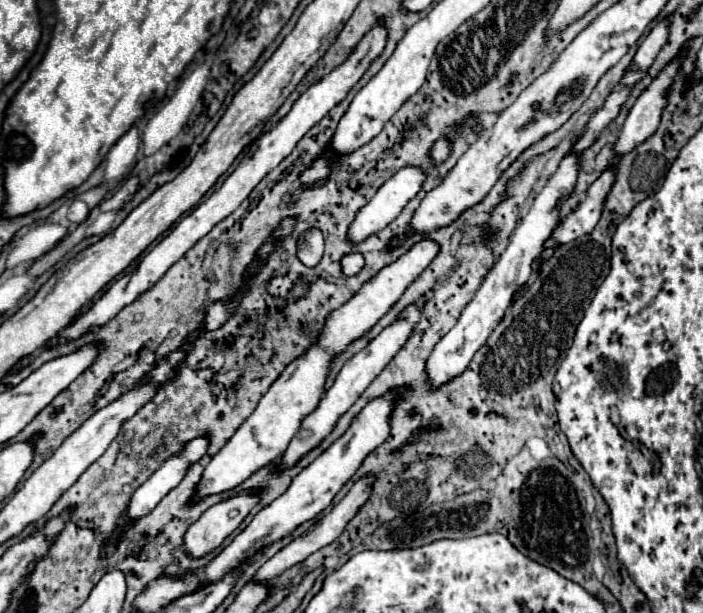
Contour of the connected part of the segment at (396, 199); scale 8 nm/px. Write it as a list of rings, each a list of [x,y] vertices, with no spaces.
[[[403,167],[403,169],[397,171],[391,179],[387,179],[387,181],[379,187],[379,191],[373,195],[373,199],[371,199],[365,207],[361,207],[361,209],[357,211],[353,223],[349,225],[349,231],[347,231],[349,241],[359,243],[359,241],[367,239],[369,235],[375,235],[377,231],[381,231],[383,227],[387,227],[387,225],[403,211],[403,207],[419,193],[423,181],[425,181],[425,173],[423,173],[419,167]]]

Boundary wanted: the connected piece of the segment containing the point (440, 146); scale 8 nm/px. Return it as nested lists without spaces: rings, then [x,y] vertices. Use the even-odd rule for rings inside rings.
[[[441,137],[441,139],[437,139],[437,141],[433,143],[433,147],[429,149],[429,159],[431,159],[431,163],[437,167],[437,165],[441,165],[441,163],[449,157],[449,153],[451,153],[449,141],[447,141],[445,137]]]

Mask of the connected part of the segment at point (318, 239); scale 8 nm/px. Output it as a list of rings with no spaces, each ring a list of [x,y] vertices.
[[[309,229],[299,237],[297,257],[303,265],[315,267],[323,257],[323,235],[317,229]]]

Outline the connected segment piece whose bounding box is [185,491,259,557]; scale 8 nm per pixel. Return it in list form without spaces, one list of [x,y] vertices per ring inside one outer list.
[[[241,491],[227,501],[221,501],[207,509],[185,533],[185,551],[191,557],[201,557],[223,543],[227,535],[231,535],[239,523],[247,517],[247,513],[259,503],[257,495],[249,491]]]

